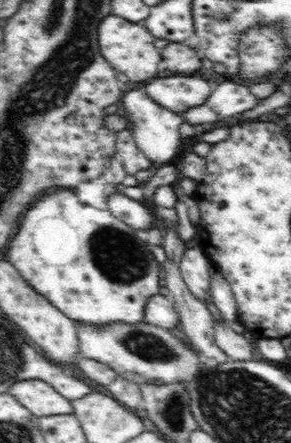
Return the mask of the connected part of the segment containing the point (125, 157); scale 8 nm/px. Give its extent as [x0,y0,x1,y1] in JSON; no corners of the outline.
[116,127,153,174]

